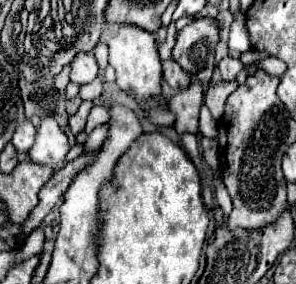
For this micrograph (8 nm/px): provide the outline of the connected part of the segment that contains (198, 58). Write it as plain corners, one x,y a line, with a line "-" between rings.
196,18
192,24
176,32
172,60
200,82
210,82
214,72
214,48
220,40
216,18

